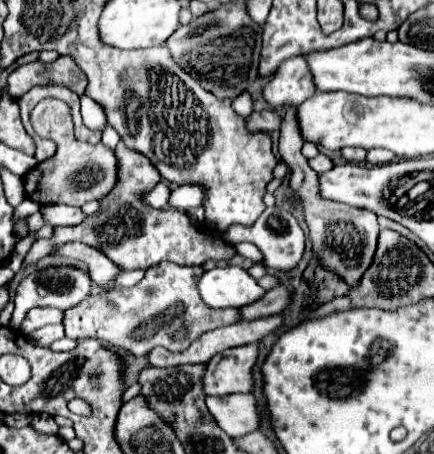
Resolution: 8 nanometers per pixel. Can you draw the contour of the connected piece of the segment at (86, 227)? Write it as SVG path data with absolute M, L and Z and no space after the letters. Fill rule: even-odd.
M123 141L115 147L115 157L119 157L119 177L117 177L117 199L113 195L101 199L101 209L87 217L83 225L77 227L63 227L55 229L51 239L35 241L25 256L23 264L34 264L41 257L51 252L51 245L55 243L69 243L69 241L83 241L87 245L97 247L101 253L107 253L115 265L123 271L135 269L149 269L161 261L173 261L177 265L203 265L205 261L229 261L237 255L235 247L213 239L211 231L203 225L197 227L191 223L185 211L177 209L153 209L143 201L145 193L149 193L159 181L161 175L155 171L151 161L123 145Z

